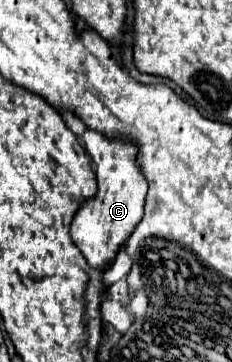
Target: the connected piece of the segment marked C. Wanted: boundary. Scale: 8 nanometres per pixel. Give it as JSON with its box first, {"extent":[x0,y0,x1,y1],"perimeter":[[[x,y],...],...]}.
{"extent":[71,130,147,270],"perimeter":[[[87,130],[81,136],[81,140],[93,164],[97,166],[95,174],[97,174],[99,188],[93,198],[87,198],[81,202],[71,222],[71,238],[77,244],[77,248],[83,252],[91,268],[105,270],[113,264],[127,236],[131,236],[135,226],[141,222],[141,216],[145,212],[147,182],[135,164],[137,148],[133,148],[133,144],[107,140],[103,134],[95,130]]]}

